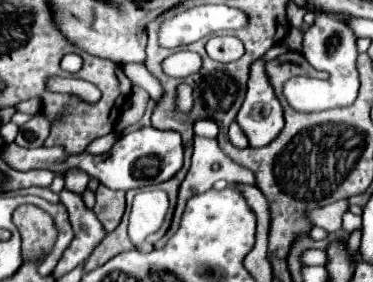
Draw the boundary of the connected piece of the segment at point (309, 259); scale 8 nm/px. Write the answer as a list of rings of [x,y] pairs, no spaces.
[[[304,250],[302,252],[302,264],[318,264],[318,266],[324,266],[324,250]]]

